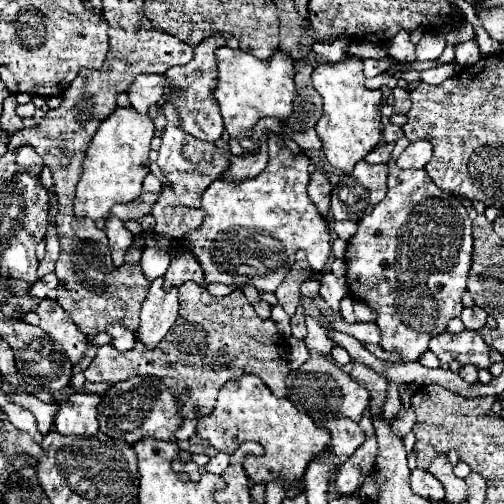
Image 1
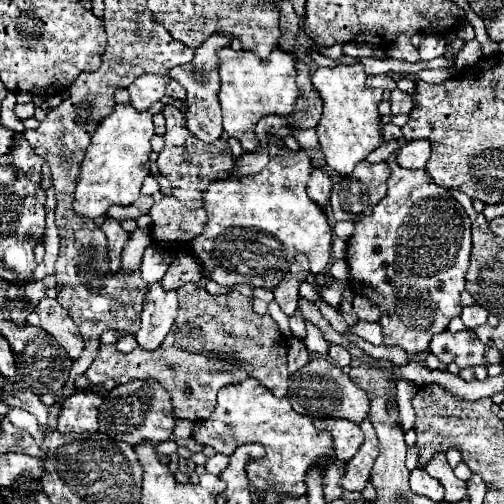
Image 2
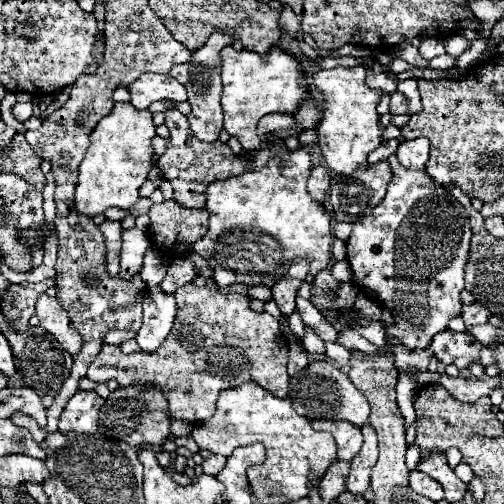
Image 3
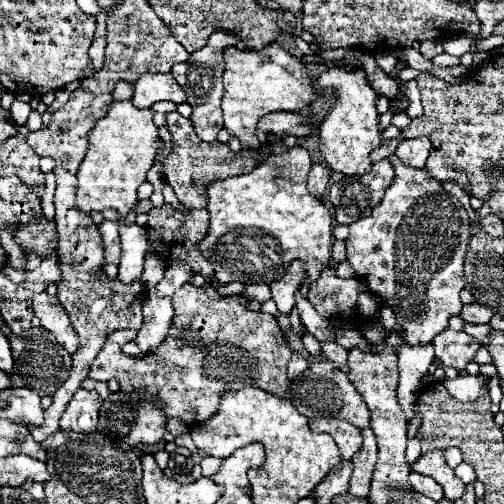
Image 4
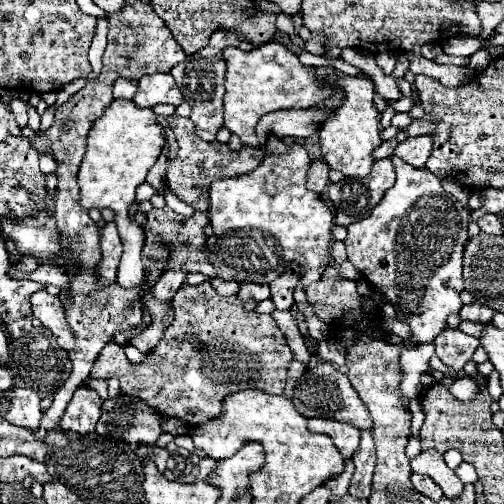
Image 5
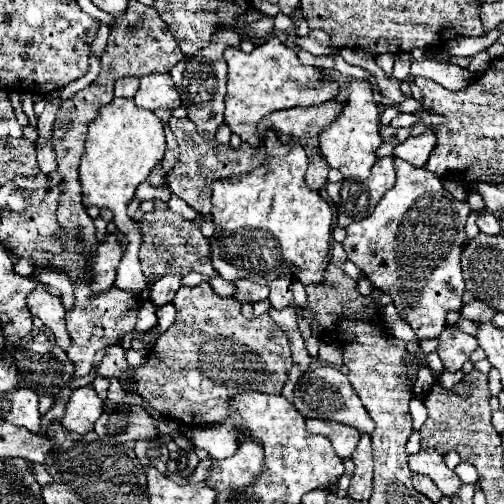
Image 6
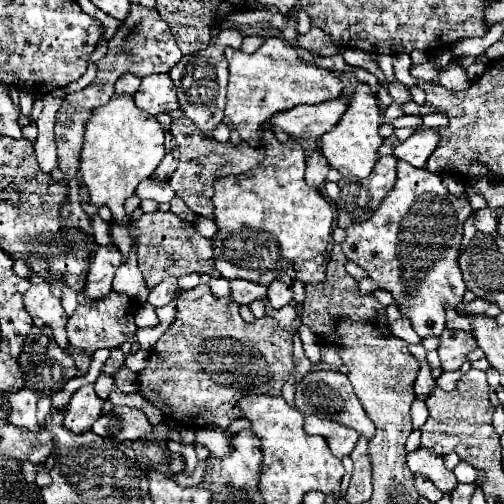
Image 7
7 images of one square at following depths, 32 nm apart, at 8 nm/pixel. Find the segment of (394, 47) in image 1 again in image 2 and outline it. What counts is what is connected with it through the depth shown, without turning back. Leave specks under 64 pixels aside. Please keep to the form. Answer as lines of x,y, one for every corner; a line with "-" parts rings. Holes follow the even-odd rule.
400,34
400,36
388,46
386,54
388,54
390,58
398,58
398,60
406,60
406,62
418,62
418,60
420,60
416,48
412,46
412,42
410,42
410,38
408,38
406,34

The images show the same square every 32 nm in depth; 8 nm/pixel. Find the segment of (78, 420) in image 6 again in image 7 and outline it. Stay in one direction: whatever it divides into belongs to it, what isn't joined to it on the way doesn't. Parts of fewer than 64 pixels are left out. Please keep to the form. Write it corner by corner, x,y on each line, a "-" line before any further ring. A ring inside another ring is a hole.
92,384
82,386
80,390
74,392
66,406
64,414
64,426
76,434
84,434
92,430
92,424
100,418
102,414
102,398
94,392

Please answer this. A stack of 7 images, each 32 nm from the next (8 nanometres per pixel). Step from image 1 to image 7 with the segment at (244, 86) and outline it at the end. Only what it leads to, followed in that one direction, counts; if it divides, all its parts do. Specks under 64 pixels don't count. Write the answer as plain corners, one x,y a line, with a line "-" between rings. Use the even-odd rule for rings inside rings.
266,38
266,42
254,54
226,48
226,60
230,70
226,116
230,118
230,126
240,134
240,138
252,146
260,144
258,132
268,116
300,104
320,104
338,98
344,88
330,70
302,64
296,50
284,44
280,38

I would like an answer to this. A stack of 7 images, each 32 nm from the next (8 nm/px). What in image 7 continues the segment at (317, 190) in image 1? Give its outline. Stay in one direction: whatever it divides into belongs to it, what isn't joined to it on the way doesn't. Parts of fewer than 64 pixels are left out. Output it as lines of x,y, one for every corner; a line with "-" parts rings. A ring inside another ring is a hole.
320,150
312,152
308,156
308,166
306,166
306,184
318,190
326,182
328,170
330,170
330,166
328,166
326,158
322,156
322,152

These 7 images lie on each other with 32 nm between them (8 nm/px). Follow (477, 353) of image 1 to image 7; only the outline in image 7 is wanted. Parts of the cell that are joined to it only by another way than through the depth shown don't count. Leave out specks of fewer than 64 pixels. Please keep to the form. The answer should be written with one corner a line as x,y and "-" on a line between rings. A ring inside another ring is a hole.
444,328
442,336
440,336
440,346
438,346
442,370
460,370
460,366
466,362
468,354
476,346
478,344
470,332

